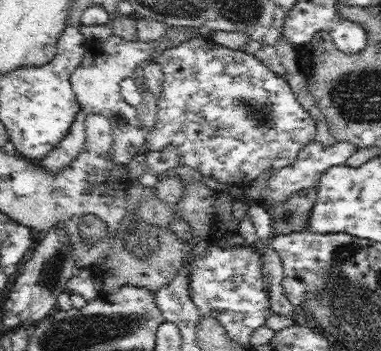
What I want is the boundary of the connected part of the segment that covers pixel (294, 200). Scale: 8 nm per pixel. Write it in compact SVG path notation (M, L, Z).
M318 189L296 191L284 203L270 203L266 211L274 227L273 235L284 235L308 230L308 219L318 197Z

